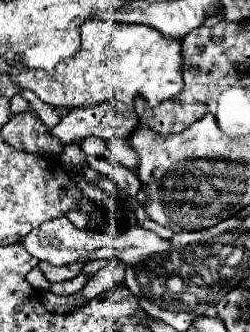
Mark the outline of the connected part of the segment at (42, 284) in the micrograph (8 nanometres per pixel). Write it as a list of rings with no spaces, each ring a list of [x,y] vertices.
[[[34,267],[34,269],[26,275],[26,281],[28,281],[34,289],[38,289],[38,291],[42,291],[42,293],[50,289],[50,281],[45,278],[39,267]]]

